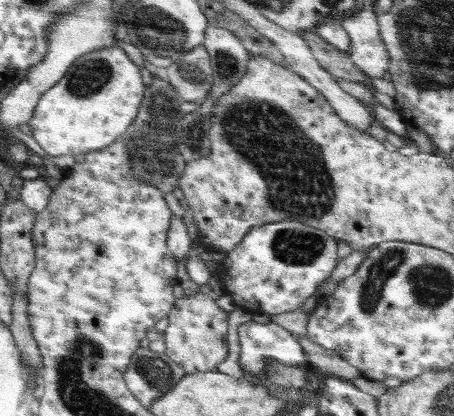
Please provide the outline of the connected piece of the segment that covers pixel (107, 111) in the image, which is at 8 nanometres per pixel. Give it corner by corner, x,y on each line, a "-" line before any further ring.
122,49
95,50
76,59
64,78
40,97
27,127
48,156
69,155
82,163
90,151
105,149
125,135
138,116
144,91
140,68

